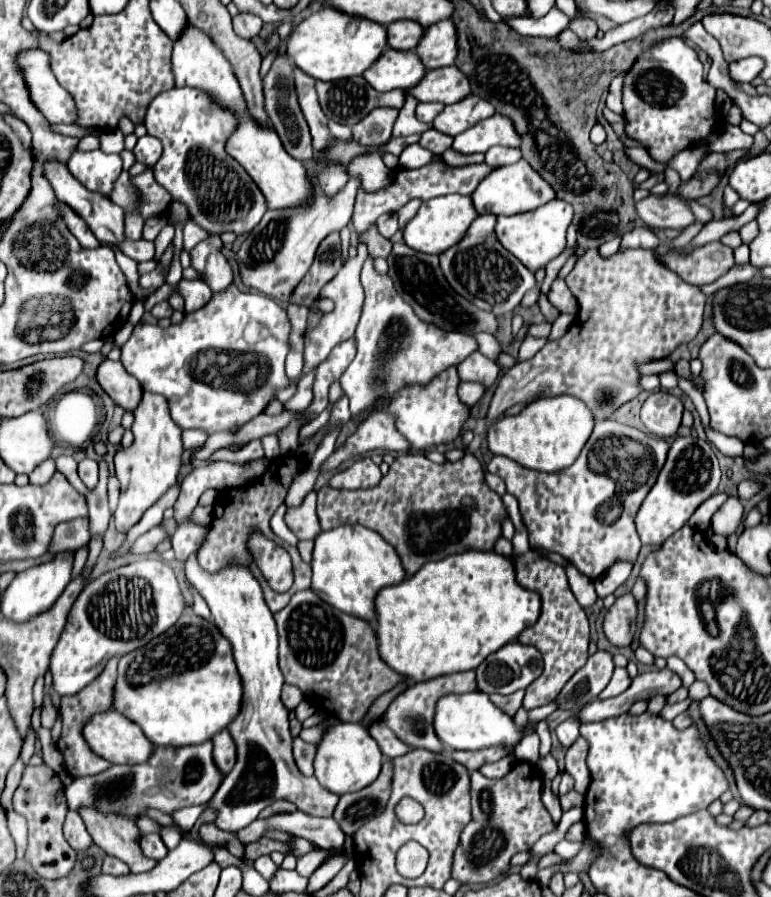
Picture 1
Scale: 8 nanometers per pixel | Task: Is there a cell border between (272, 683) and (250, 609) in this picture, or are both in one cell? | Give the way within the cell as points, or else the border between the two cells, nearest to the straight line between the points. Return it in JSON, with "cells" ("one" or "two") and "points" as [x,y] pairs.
{"cells":"one","points":[[271,678],[261,646]]}

